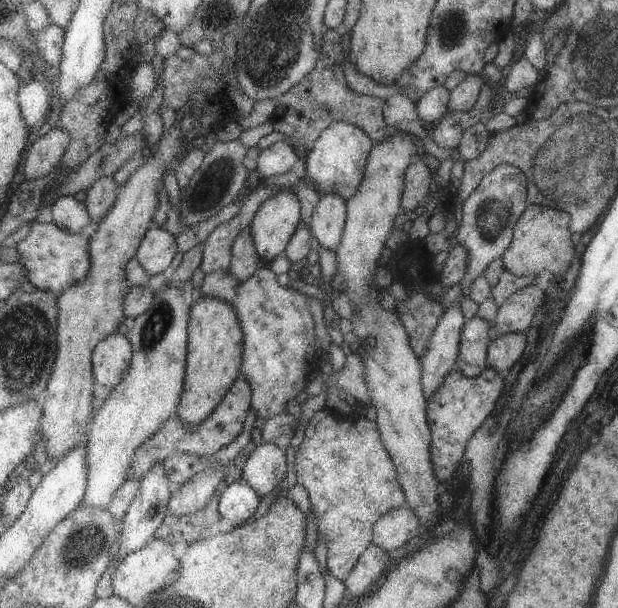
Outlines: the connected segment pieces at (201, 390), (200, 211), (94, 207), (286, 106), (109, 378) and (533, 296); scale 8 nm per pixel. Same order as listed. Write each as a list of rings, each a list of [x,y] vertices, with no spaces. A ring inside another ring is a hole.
[[[197,298],[187,322],[187,364],[179,404],[173,418],[185,428],[195,428],[219,406],[231,384],[239,378],[243,354],[243,332],[231,304],[215,298]]]
[[[237,140],[233,142],[215,142],[211,150],[205,154],[201,166],[193,172],[189,178],[187,186],[183,188],[183,198],[177,202],[177,214],[179,214],[179,224],[183,228],[189,228],[193,224],[199,224],[203,220],[209,220],[215,216],[223,206],[233,204],[239,200],[239,196],[245,192],[243,182],[247,176],[247,168],[243,166],[243,158],[247,154],[247,148],[239,146]]]
[[[113,176],[109,178],[99,178],[95,180],[87,190],[85,190],[85,210],[87,216],[93,224],[97,224],[113,206],[115,202],[115,194],[117,194],[117,184],[113,180]]]
[[[325,28],[315,68],[305,78],[301,78],[297,86],[289,88],[283,96],[279,96],[275,100],[275,110],[273,110],[269,122],[273,126],[273,132],[281,134],[281,138],[285,138],[283,142],[287,142],[295,150],[297,156],[299,156],[299,148],[303,148],[303,158],[307,156],[307,152],[309,152],[311,144],[317,140],[317,136],[333,122],[347,122],[347,124],[359,126],[371,138],[373,144],[381,144],[395,136],[407,138],[415,146],[415,158],[421,158],[425,154],[425,146],[421,144],[421,140],[409,132],[397,130],[395,126],[387,126],[385,118],[381,116],[383,104],[385,102],[381,98],[363,96],[363,94],[355,94],[353,90],[349,90],[347,80],[343,76],[341,36],[335,30]]]
[[[117,332],[101,340],[91,354],[91,376],[95,386],[107,386],[113,390],[129,368],[131,352],[129,340]]]
[[[525,286],[513,292],[499,308],[495,318],[489,322],[489,338],[495,340],[505,334],[523,334],[531,324],[531,316],[541,308],[543,292],[537,286]]]

